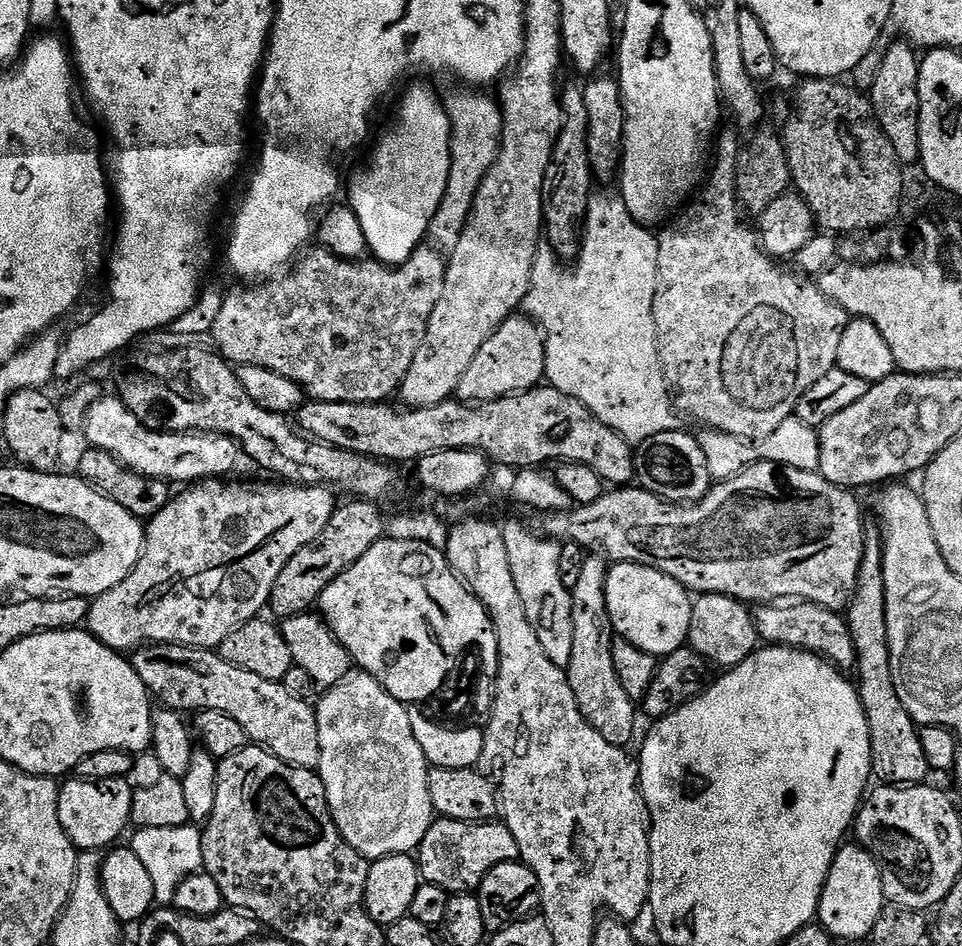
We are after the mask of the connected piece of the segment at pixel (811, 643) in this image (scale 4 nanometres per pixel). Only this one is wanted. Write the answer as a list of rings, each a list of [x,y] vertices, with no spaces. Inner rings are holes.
[[[788,602],[783,606],[764,606],[758,612],[761,641],[782,648],[803,648],[841,670],[856,666],[856,647],[848,629],[847,619],[841,613],[831,612],[817,604]]]

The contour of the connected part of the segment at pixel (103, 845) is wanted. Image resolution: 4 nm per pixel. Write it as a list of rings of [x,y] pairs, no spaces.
[[[68,778],[60,784],[58,794],[58,822],[62,822],[62,830],[70,838],[70,842],[78,850],[94,852],[97,850],[108,850],[117,843],[116,840],[124,831],[129,831],[132,824],[132,793],[133,785],[128,785],[127,779],[119,780],[86,780],[83,778]]]

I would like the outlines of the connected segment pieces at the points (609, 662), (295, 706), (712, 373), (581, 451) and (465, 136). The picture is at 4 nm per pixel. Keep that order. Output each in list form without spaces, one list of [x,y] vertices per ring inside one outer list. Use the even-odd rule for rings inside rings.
[[[592,554],[585,559],[578,574],[578,583],[571,588],[572,618],[574,620],[574,651],[567,666],[570,690],[578,702],[580,712],[598,730],[606,742],[628,746],[636,732],[637,701],[622,686],[614,670],[614,633],[610,614],[606,610],[606,578],[610,564],[605,557]]]
[[[150,644],[135,649],[130,659],[138,678],[142,678],[149,693],[161,705],[184,714],[195,714],[201,710],[218,710],[222,714],[230,714],[230,718],[234,718],[234,722],[246,730],[253,745],[267,748],[279,760],[298,768],[319,769],[316,709],[307,700],[292,697],[283,683],[258,678],[258,674],[250,674],[250,670],[242,670],[226,662],[220,657],[219,651],[211,648]]]
[[[735,131],[726,132],[719,137],[718,147],[714,152],[714,163],[711,165],[706,183],[699,189],[695,199],[663,229],[665,232],[659,233],[658,286],[654,294],[654,330],[658,342],[660,365],[671,395],[674,397],[675,411],[681,417],[682,415],[689,416],[690,419],[704,424],[700,426],[705,429],[738,436],[745,442],[763,442],[774,434],[774,430],[778,430],[778,426],[782,426],[782,422],[786,422],[786,418],[794,415],[798,406],[798,398],[802,398],[802,394],[806,394],[806,390],[810,390],[814,382],[819,382],[825,374],[830,374],[830,370],[836,367],[838,345],[842,342],[842,334],[846,330],[850,317],[846,310],[842,310],[842,306],[838,306],[833,300],[820,293],[819,283],[812,281],[811,284],[808,281],[811,279],[795,271],[792,273],[787,272],[784,268],[776,268],[777,261],[760,246],[757,229],[753,225],[751,228],[750,225],[744,224],[743,218],[745,217],[736,199],[736,173],[742,144],[740,148],[739,142],[736,141]]]
[[[537,386],[526,392],[517,392],[515,395],[492,400],[489,404],[475,406],[469,406],[456,398],[429,408],[391,408],[390,405],[388,402],[351,404],[309,399],[296,409],[294,424],[303,435],[311,436],[313,440],[321,440],[335,448],[350,450],[385,462],[419,462],[424,456],[433,456],[435,452],[470,450],[480,452],[488,457],[489,461],[496,463],[497,460],[498,463],[512,468],[511,470],[536,470],[544,466],[540,464],[551,465],[553,462],[590,466],[590,470],[594,470],[594,474],[598,474],[608,486],[631,485],[636,475],[633,445],[623,436],[619,436],[613,428],[601,422],[586,406],[582,406],[582,402],[562,394],[562,390],[551,386]]]
[[[464,90],[457,96],[447,97],[446,107],[452,123],[452,161],[450,162],[450,178],[446,182],[446,194],[442,194],[442,202],[428,228],[431,243],[440,250],[451,250],[458,246],[462,232],[472,213],[474,200],[490,166],[500,153],[502,142],[502,126],[504,116],[500,105],[488,96],[479,96],[479,91]]]

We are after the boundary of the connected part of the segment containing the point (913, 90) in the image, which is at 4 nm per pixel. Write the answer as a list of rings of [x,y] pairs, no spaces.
[[[907,42],[890,45],[884,57],[879,57],[874,86],[870,90],[870,99],[878,122],[886,138],[890,138],[890,146],[894,146],[900,161],[908,166],[915,165],[920,159],[920,62],[921,57],[913,45]]]

